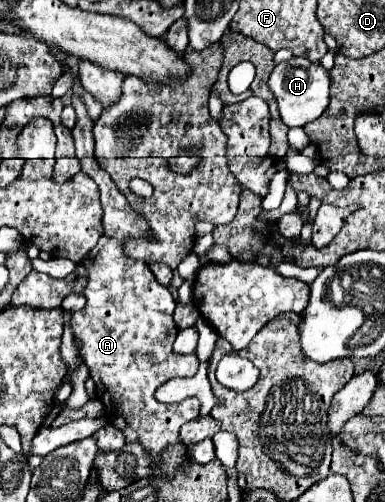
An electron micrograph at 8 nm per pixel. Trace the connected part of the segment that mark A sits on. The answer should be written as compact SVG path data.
M101 236L97 246L83 260L83 266L87 268L87 286L83 290L87 298L87 306L81 312L73 314L71 328L75 338L83 342L81 352L89 366L89 374L97 386L97 398L105 404L105 420L115 428L119 428L125 434L127 442L141 442L145 450L153 456L153 460L159 460L159 454L163 452L165 446L181 442L179 428L185 422L195 420L199 416L199 400L187 398L179 404L161 404L157 402L155 392L171 378L195 376L199 368L199 360L195 354L179 356L171 352L171 344L177 336L177 328L173 322L175 300L169 288L161 286L155 280L147 264L129 258L123 252L123 242L109 236Z

